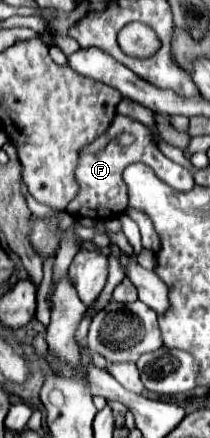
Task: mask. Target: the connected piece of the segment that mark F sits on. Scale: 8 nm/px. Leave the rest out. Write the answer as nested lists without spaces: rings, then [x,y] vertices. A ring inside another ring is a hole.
[[[118,114],[112,126],[106,130],[106,134],[102,134],[98,140],[94,140],[90,146],[82,150],[82,156],[76,168],[76,180],[80,182],[80,192],[66,206],[66,212],[74,218],[90,218],[94,222],[118,218],[120,214],[124,214],[128,208],[128,190],[126,190],[126,184],[122,182],[122,170],[134,162],[142,162],[150,166],[162,182],[166,182],[170,188],[178,192],[188,192],[194,188],[192,174],[180,164],[166,158],[158,150],[150,130],[142,122],[136,122],[128,116]]]

